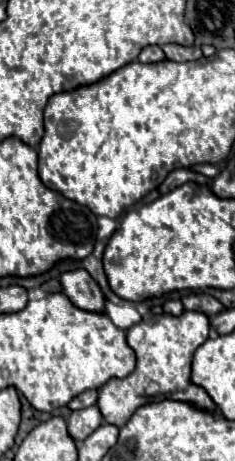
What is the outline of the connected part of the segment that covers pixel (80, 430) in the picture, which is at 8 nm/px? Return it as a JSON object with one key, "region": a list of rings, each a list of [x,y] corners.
{"region":[[[97,405],[87,407],[87,409],[79,409],[73,411],[67,423],[67,431],[75,441],[83,441],[87,439],[87,435],[91,435],[91,431],[95,431],[99,425],[103,423],[103,415],[97,409]]]}

